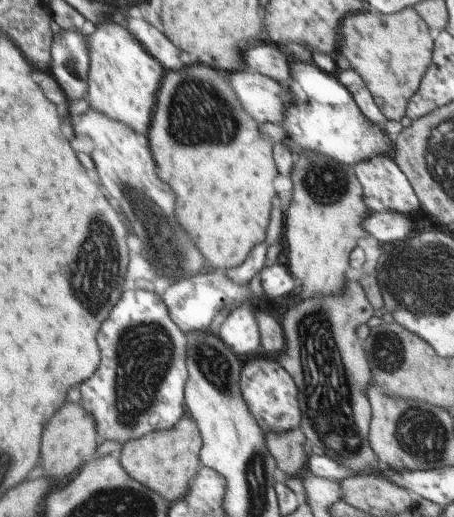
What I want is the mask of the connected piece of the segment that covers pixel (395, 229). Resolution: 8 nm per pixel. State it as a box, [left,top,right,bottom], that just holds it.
[361,211,415,245]

